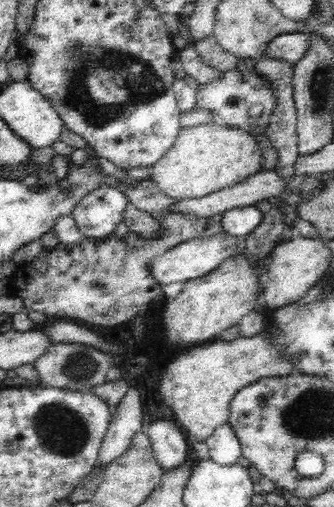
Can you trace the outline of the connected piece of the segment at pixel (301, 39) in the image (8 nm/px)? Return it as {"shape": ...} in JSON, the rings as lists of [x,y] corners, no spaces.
{"shape":[[[292,32],[276,35],[265,48],[264,57],[284,61],[294,65],[302,56],[306,56],[307,36],[305,33]]]}

